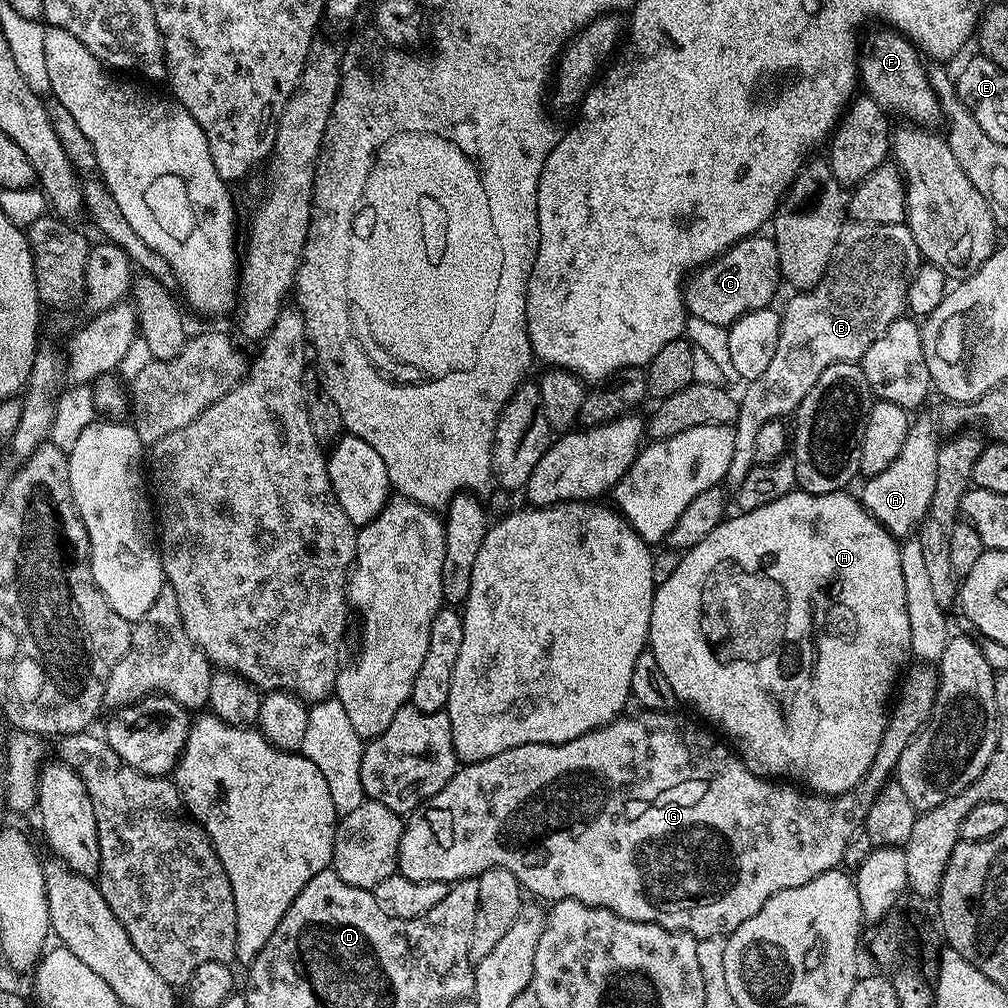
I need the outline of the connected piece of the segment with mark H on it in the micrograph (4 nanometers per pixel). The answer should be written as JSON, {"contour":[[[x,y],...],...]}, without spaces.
{"contour":[[[793,490],[787,492],[782,498],[778,498],[778,502],[770,502],[770,506],[758,506],[758,510],[740,512],[739,514],[735,514],[736,516],[729,515],[721,524],[714,526],[714,530],[710,530],[710,534],[706,534],[706,538],[702,542],[698,542],[698,546],[687,549],[680,557],[678,570],[674,570],[674,574],[670,574],[670,578],[666,578],[666,582],[658,585],[656,597],[650,610],[650,627],[648,627],[648,648],[654,654],[654,658],[658,658],[658,666],[662,669],[662,674],[666,674],[667,680],[670,681],[670,690],[674,690],[677,701],[681,705],[689,704],[694,711],[701,712],[709,720],[709,722],[707,721],[709,725],[717,724],[729,736],[727,739],[734,745],[735,751],[738,753],[740,759],[743,760],[744,765],[755,776],[783,778],[785,781],[795,782],[797,785],[803,786],[805,789],[822,796],[841,796],[843,792],[852,791],[860,783],[860,779],[870,770],[870,766],[874,762],[874,754],[878,754],[878,746],[882,742],[882,734],[888,725],[890,697],[897,687],[898,677],[901,675],[902,669],[905,667],[904,659],[913,655],[910,617],[907,614],[906,604],[906,581],[902,578],[901,545],[898,543],[897,537],[890,535],[864,509],[863,504],[860,503],[855,495],[848,495],[847,491],[831,492],[830,494],[810,494],[803,490]]]}

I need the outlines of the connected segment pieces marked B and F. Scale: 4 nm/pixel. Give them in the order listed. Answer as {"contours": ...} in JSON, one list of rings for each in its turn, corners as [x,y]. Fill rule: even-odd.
{"contours":[[[[907,223],[903,224],[857,224],[845,227],[840,233],[840,241],[836,244],[836,249],[832,255],[832,261],[828,263],[826,274],[815,284],[814,287],[807,290],[800,290],[795,293],[796,297],[789,302],[785,308],[782,308],[780,318],[780,333],[778,334],[778,350],[774,350],[774,358],[770,358],[770,366],[766,366],[766,370],[762,370],[762,374],[758,374],[758,378],[747,381],[744,397],[739,397],[738,403],[740,409],[736,415],[736,423],[734,425],[734,455],[730,457],[730,466],[726,477],[726,484],[729,489],[735,490],[740,487],[742,478],[746,478],[746,474],[750,474],[750,470],[757,465],[754,458],[754,445],[758,435],[758,430],[762,430],[762,426],[771,420],[779,420],[788,418],[795,413],[800,407],[802,398],[806,398],[806,394],[810,394],[810,389],[814,386],[814,382],[818,382],[818,378],[822,378],[822,370],[826,370],[831,364],[850,364],[853,362],[863,361],[866,350],[870,350],[870,346],[875,340],[884,333],[886,326],[890,326],[890,322],[894,322],[897,318],[903,317],[906,312],[908,302],[908,281],[915,276],[922,263],[922,257],[918,248],[918,242],[914,240],[914,234],[910,231]]],[[[876,26],[876,29],[873,30],[872,33],[869,34],[868,37],[863,37],[862,43],[858,48],[858,80],[862,85],[863,91],[870,97],[874,98],[874,102],[878,102],[878,106],[884,109],[885,113],[891,114],[893,117],[896,116],[905,116],[905,121],[911,122],[916,126],[936,126],[936,123],[941,123],[942,113],[940,110],[940,99],[936,97],[936,91],[934,90],[934,86],[930,82],[930,78],[928,77],[928,68],[920,62],[920,58],[922,59],[921,53],[918,51],[917,45],[913,44],[908,37],[902,35],[901,32],[896,31],[895,28],[890,28],[887,26]]]]}

